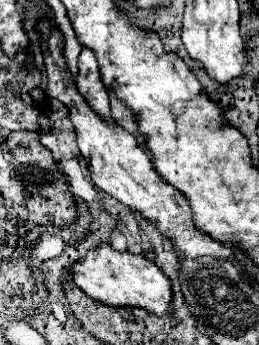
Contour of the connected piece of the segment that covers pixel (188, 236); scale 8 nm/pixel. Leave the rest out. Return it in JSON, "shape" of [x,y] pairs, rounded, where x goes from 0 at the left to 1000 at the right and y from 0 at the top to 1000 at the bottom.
{"shape":[[[154,64],[147,81],[162,93],[162,151],[170,151],[170,191],[185,214],[185,255],[178,278],[232,290],[270,319],[270,348],[286,359],[293,394],[301,394],[301,429],[324,458],[340,458],[340,493],[355,504],[355,528],[394,557],[425,562],[456,586],[486,591],[510,614],[556,626],[571,643],[587,643],[610,672],[664,701],[664,725],[703,748],[772,748],[772,742],[826,742],[842,754],[880,754],[896,765],[919,765],[911,730],[880,707],[842,707],[819,684],[780,678],[741,638],[741,603],[718,580],[718,568],[664,545],[664,533],[633,528],[618,504],[595,493],[595,475],[579,452],[533,429],[525,400],[494,388],[463,365],[425,365],[394,342],[378,342],[332,301],[332,290],[301,272],[293,238],[278,232],[255,180],[239,168],[247,116],[232,93],[185,93],[185,64]]]}

